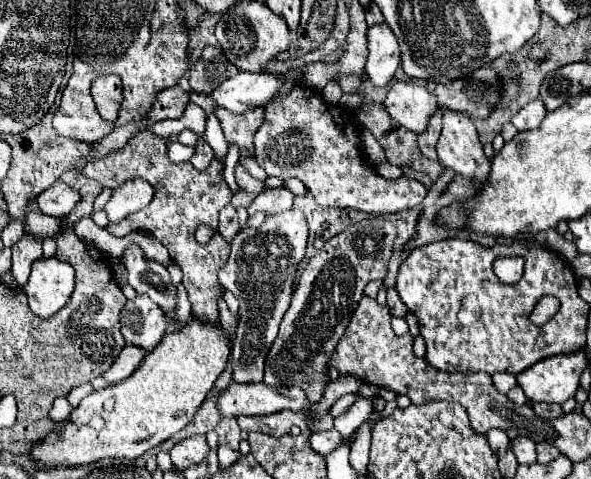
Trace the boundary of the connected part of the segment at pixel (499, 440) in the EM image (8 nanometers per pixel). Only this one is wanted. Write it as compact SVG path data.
M495 428L495 430L487 432L487 442L489 442L489 448L501 456L501 454L505 454L505 450L507 450L509 438L507 438L507 434L505 434L503 430Z

